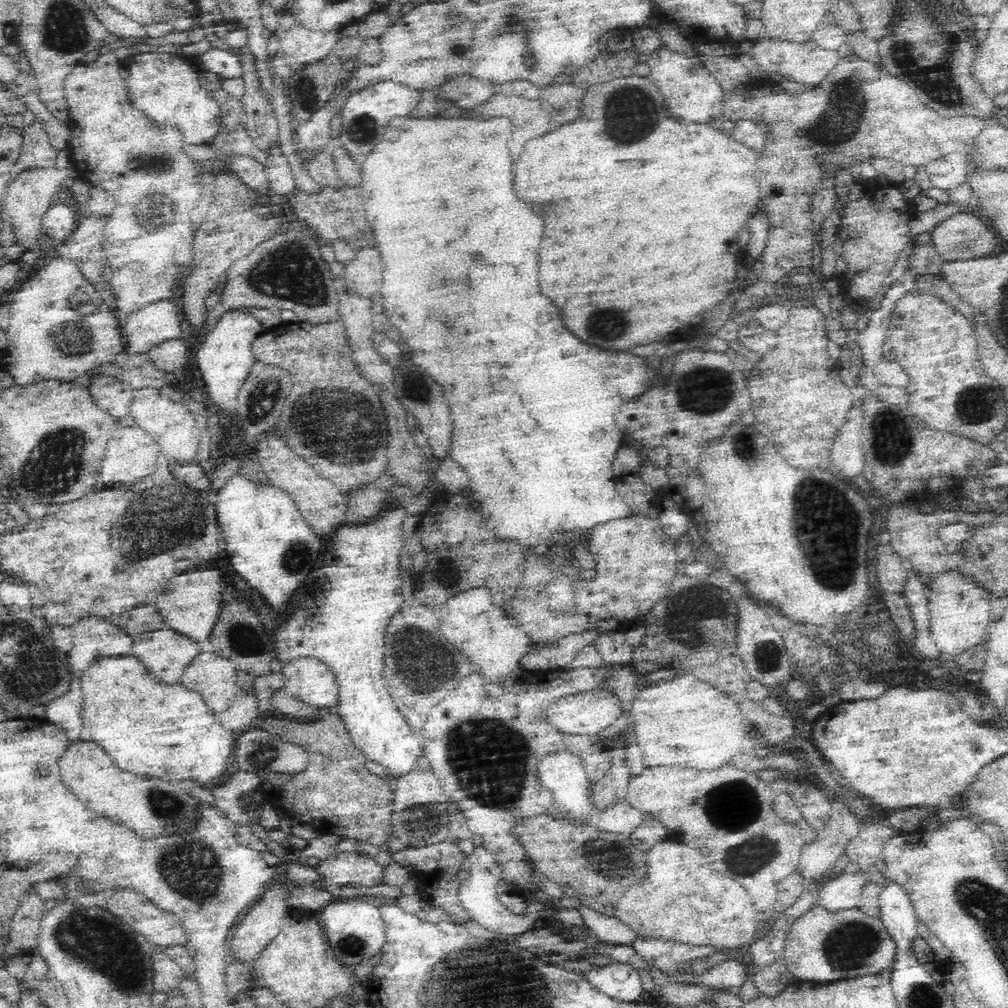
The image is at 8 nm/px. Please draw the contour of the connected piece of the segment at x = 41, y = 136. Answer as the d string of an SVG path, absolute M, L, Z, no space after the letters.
M34 120L32 124L23 128L23 135L20 156L13 169L10 170L8 178L30 167L56 167L59 151L50 141L50 134L46 131L46 122Z

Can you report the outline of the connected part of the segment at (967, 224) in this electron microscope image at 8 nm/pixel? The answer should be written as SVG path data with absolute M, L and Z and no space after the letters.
M960 212L932 231L931 241L945 261L988 256L996 244L990 232L972 212Z

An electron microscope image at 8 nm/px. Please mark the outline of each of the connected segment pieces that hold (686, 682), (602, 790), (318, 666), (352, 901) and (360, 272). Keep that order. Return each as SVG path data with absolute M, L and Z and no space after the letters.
M694 673L682 674L686 676L678 676L676 680L660 679L656 686L638 692L629 708L634 712L634 722L630 722L630 726L634 728L636 742L640 746L654 742L676 750L686 748L700 752L700 770L718 770L726 762L732 762L742 750L744 726L740 705L712 684L698 680Z
M609 746L609 749L611 763L605 773L593 784L594 796L600 805L626 797L630 778L633 776L628 766L628 758L626 758L628 748Z
M300 657L283 663L282 693L315 707L338 704L338 686L329 666L317 658Z
M370 896L358 898L332 897L317 913L319 924L323 928L325 941L336 960L348 967L360 963L360 958L369 958L377 954L385 941L384 917L380 910L382 904L376 904Z
M359 247L353 261L345 265L345 273L341 277L346 287L350 287L352 291L362 294L370 294L376 292L380 282L382 282L382 274L384 274L384 264L380 260L380 250L378 248Z

